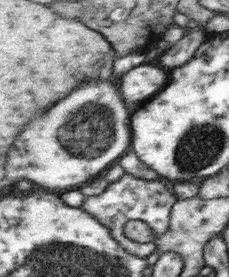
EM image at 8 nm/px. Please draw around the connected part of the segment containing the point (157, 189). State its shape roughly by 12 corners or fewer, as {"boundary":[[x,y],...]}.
{"boundary":[[127,174],[82,206],[112,228],[134,255],[150,257],[155,242],[126,235],[140,219],[156,235],[170,231],[179,197],[166,183]]}

